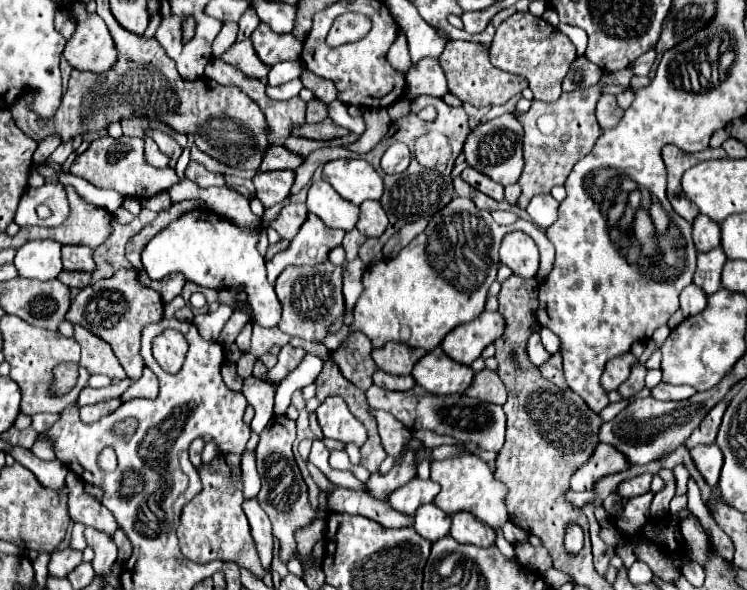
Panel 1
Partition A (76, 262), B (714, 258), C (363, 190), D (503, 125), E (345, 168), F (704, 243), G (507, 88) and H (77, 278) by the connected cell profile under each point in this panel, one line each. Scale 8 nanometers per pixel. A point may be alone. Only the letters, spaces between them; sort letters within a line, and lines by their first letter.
A
B
C E
D
F
G
H

